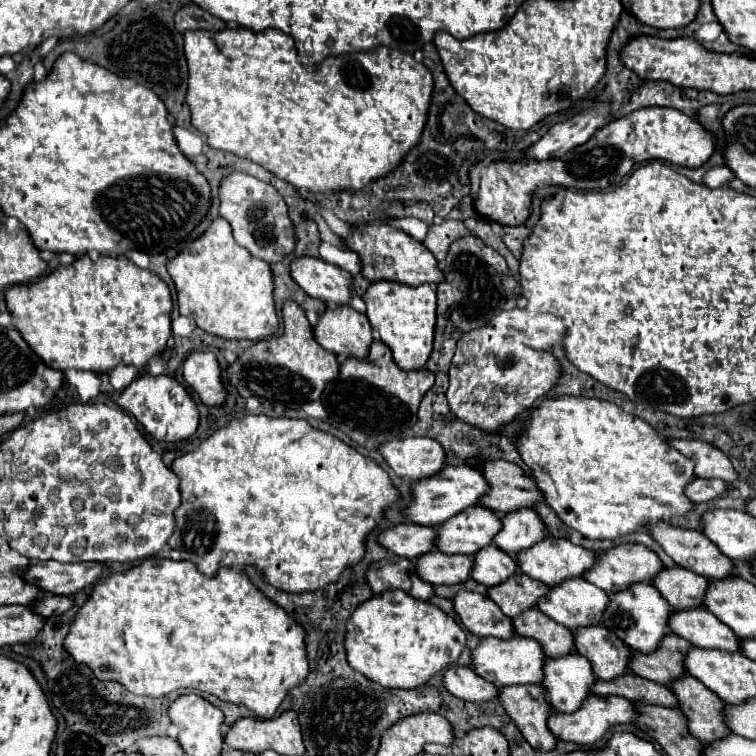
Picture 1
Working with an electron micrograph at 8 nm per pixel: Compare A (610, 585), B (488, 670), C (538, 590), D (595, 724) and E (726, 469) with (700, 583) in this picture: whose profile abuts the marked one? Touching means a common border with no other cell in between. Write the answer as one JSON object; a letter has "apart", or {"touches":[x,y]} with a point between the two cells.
{"A":{"touches":[656,574]},"B":"apart","C":"apart","D":"apart","E":"apart"}

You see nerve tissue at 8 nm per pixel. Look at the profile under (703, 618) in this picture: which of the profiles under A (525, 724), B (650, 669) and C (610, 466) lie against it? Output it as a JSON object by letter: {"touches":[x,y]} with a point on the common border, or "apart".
{"A":"apart","B":{"touches":[681,637]},"C":"apart"}

